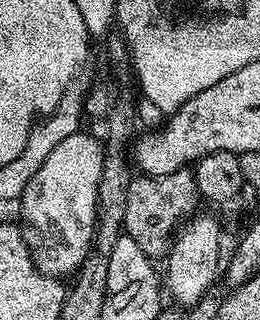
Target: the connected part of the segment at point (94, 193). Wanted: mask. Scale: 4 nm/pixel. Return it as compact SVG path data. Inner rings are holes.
M71 132L61 137L48 150L39 169L31 177L26 177L17 207L23 211L22 223L29 232L31 227L35 264L46 276L70 277L79 270L91 251L98 218L98 184L104 151L105 144L100 137L98 140L87 132Z

